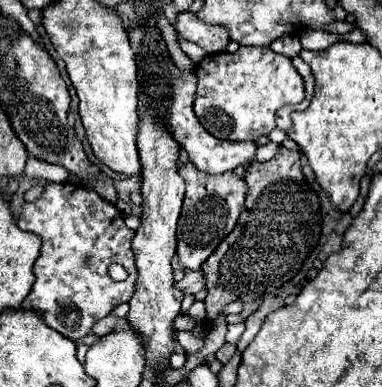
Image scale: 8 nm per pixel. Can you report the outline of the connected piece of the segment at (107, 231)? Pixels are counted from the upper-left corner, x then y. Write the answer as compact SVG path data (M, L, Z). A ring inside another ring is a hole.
M71 182L47 184L37 202L27 202L23 206L17 226L31 234L39 234L43 240L41 254L33 264L35 284L23 308L41 312L43 320L69 340L77 342L87 336L97 320L105 318L133 296L137 268L131 238L135 232L123 224L121 212L97 192ZM113 262L125 266L129 272L125 282L115 282L109 276L107 268Z

